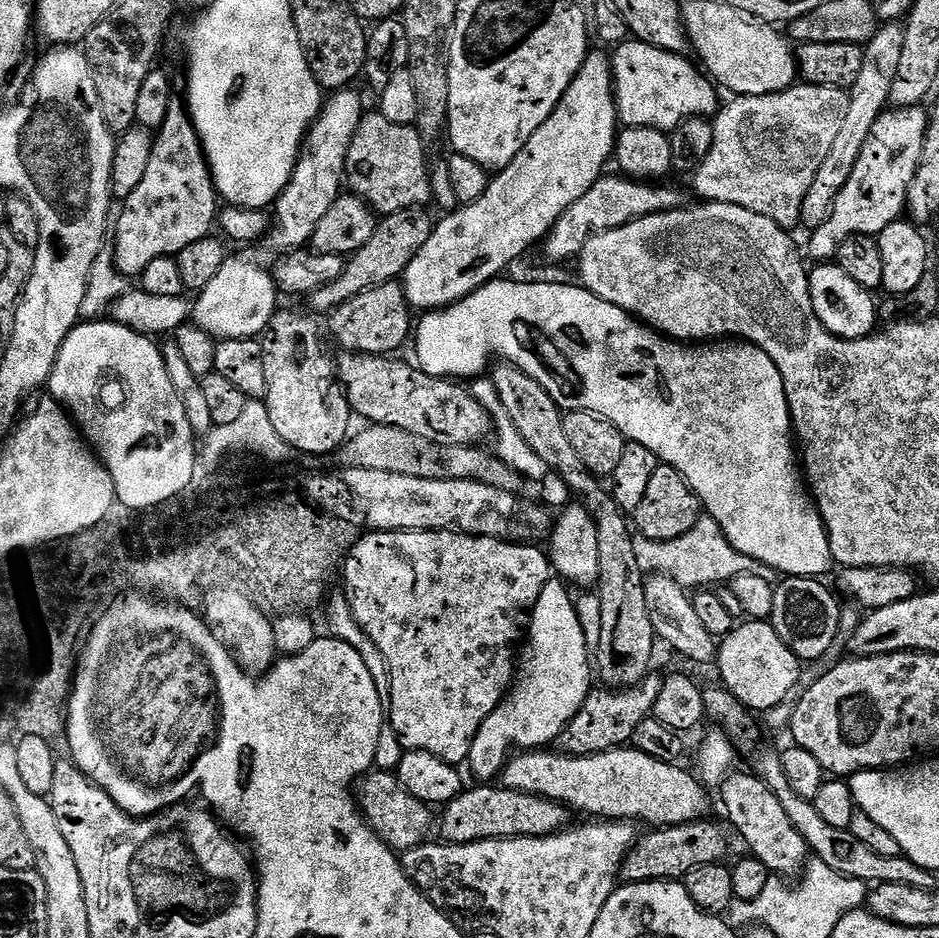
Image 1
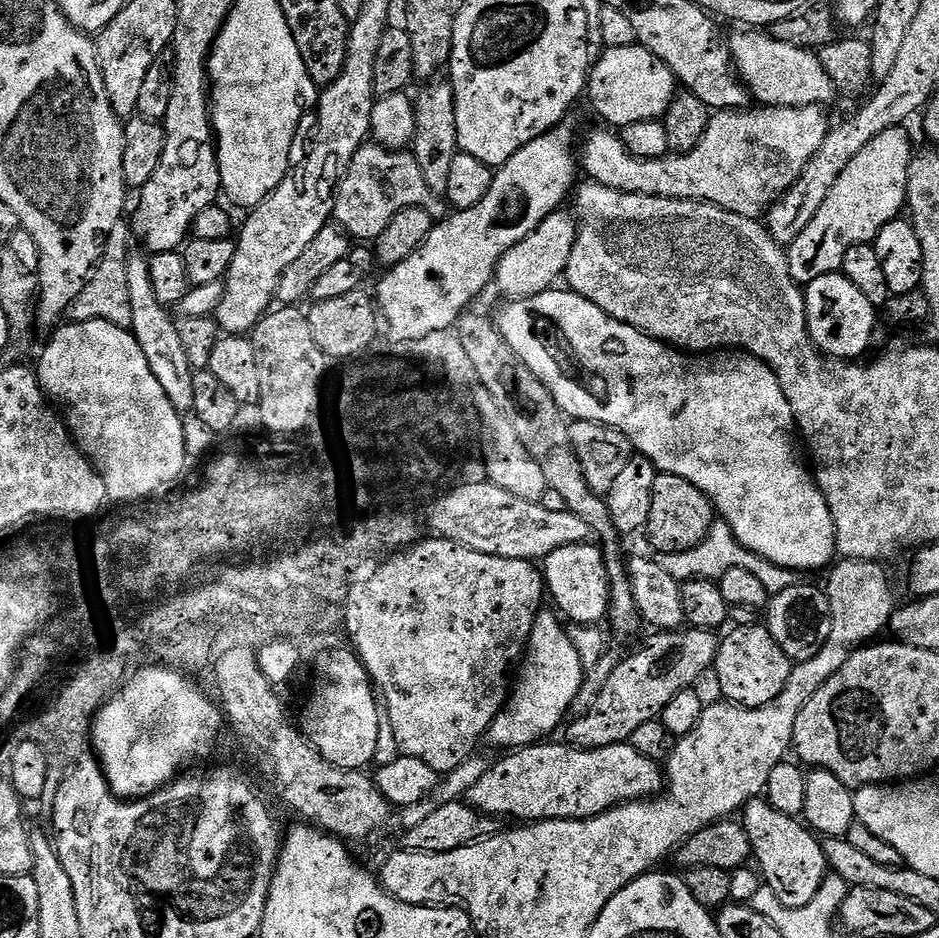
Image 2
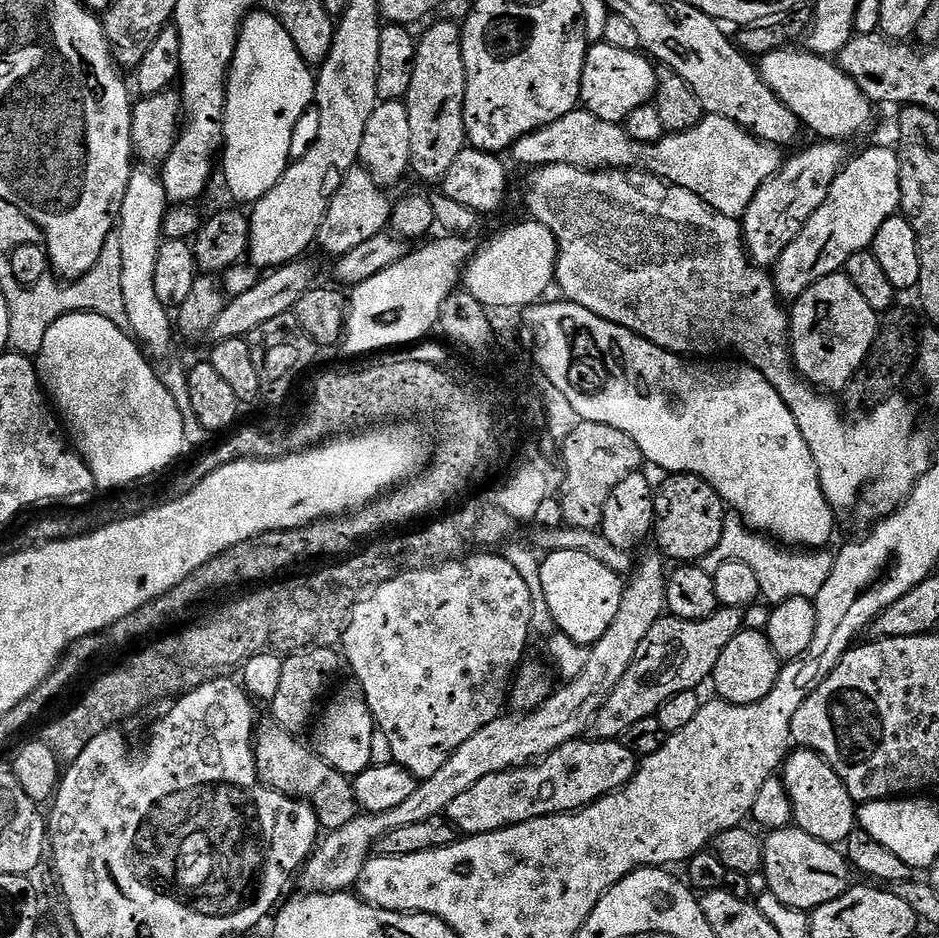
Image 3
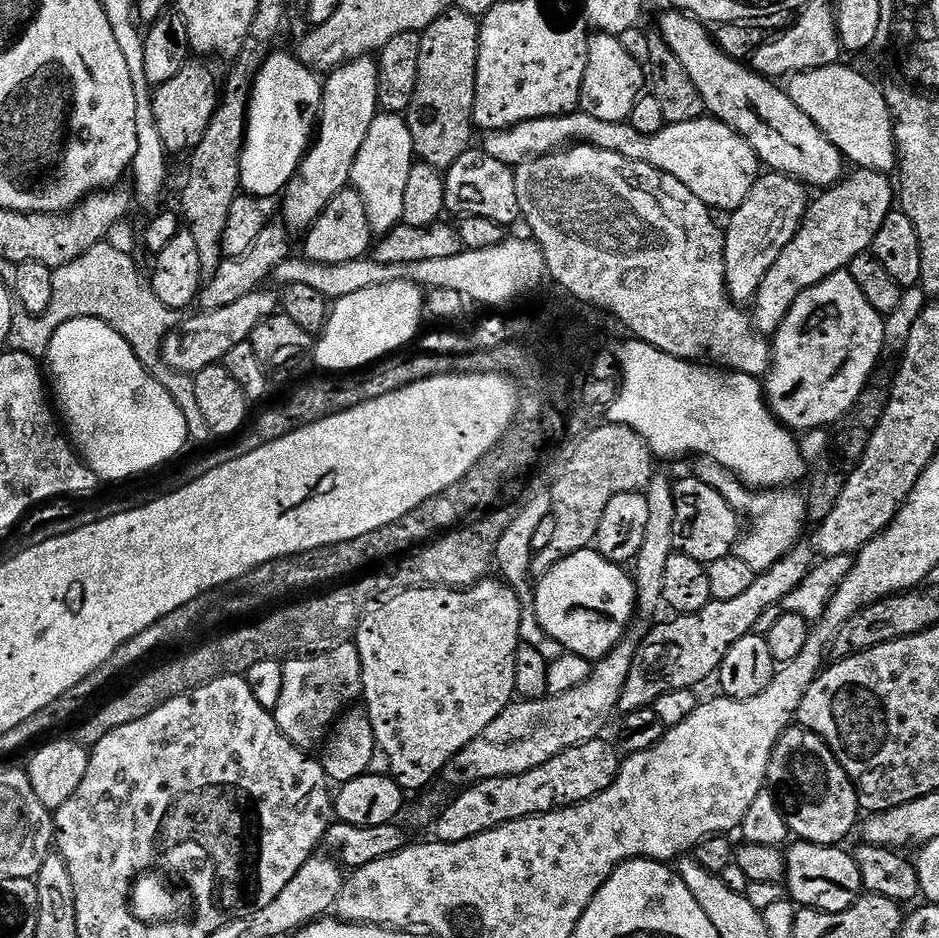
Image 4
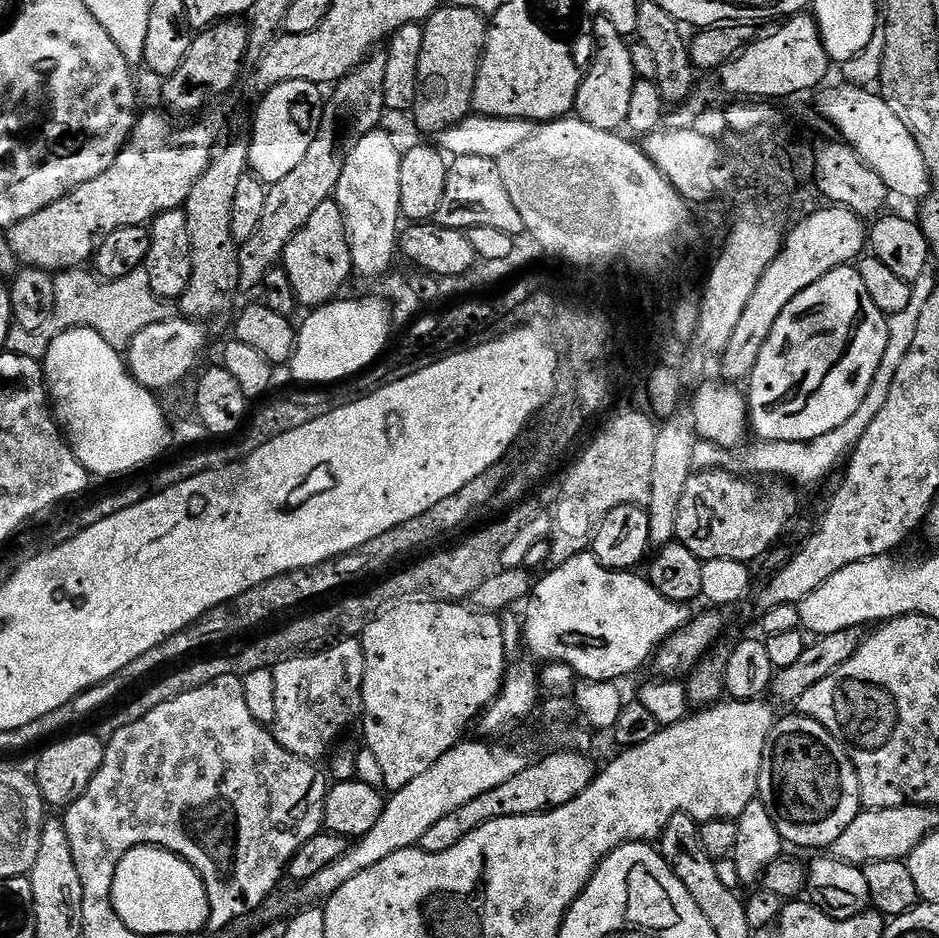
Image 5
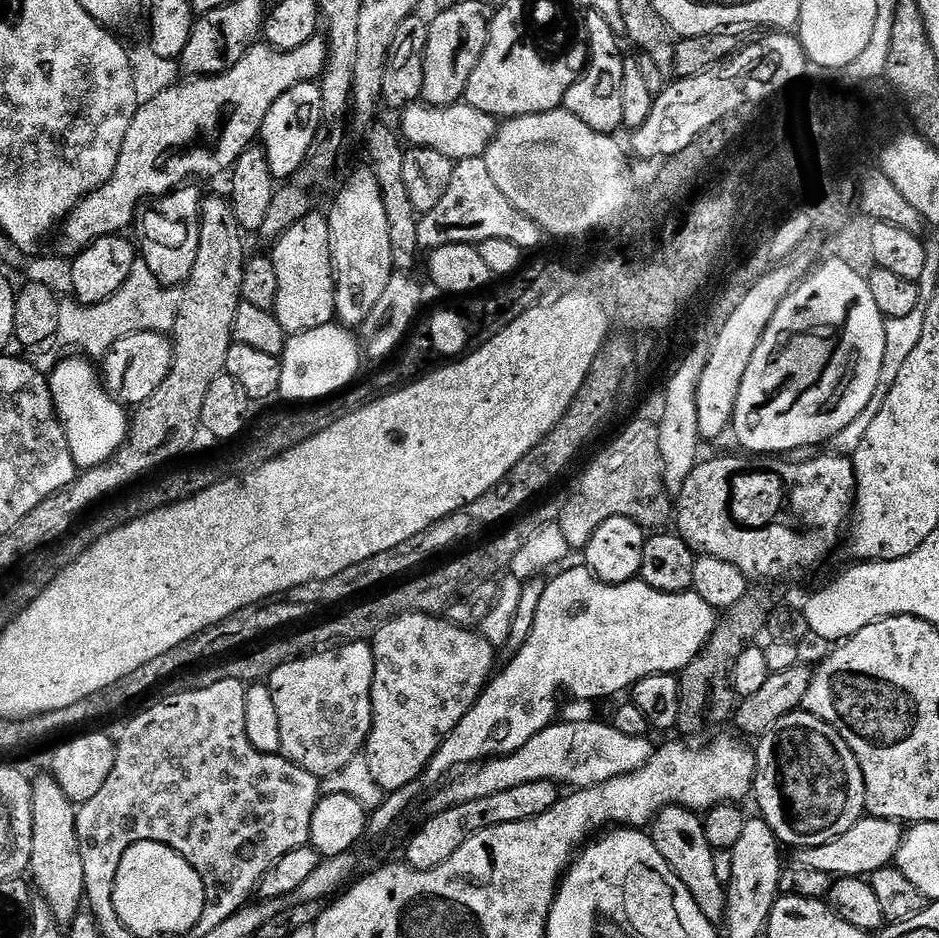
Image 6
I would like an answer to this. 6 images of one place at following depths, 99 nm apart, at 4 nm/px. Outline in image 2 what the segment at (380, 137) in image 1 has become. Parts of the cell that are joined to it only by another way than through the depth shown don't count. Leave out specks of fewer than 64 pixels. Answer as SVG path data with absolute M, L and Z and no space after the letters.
M365 142L356 151L350 166L344 171L332 211L335 223L356 242L374 242L390 226L394 214L407 208L421 208L439 222L449 215L450 205L443 196L434 194L422 178L422 166L408 150L384 148L375 142Z

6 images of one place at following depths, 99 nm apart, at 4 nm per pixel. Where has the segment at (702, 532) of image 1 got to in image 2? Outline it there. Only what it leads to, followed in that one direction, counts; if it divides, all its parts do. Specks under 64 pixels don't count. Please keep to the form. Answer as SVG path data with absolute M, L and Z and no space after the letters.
M721 520L713 521L711 530L700 544L696 544L688 551L665 553L662 562L672 578L676 579L678 583L696 579L719 581L719 578L722 574L726 574L727 570L749 570L750 574L755 574L761 579L762 586L766 587L770 596L788 589L790 585L797 583L798 580L793 569L780 567L776 563L772 563L768 559L764 559L760 555L754 554L750 549L742 546L734 538L729 524Z

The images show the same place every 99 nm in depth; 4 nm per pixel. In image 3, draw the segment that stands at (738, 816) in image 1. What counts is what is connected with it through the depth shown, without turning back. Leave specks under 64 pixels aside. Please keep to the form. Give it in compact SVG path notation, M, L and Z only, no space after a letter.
M795 826L769 831L763 842L762 876L768 879L767 891L774 893L787 908L798 908L808 914L813 908L834 902L849 891L848 883L854 872L839 847L822 842Z

